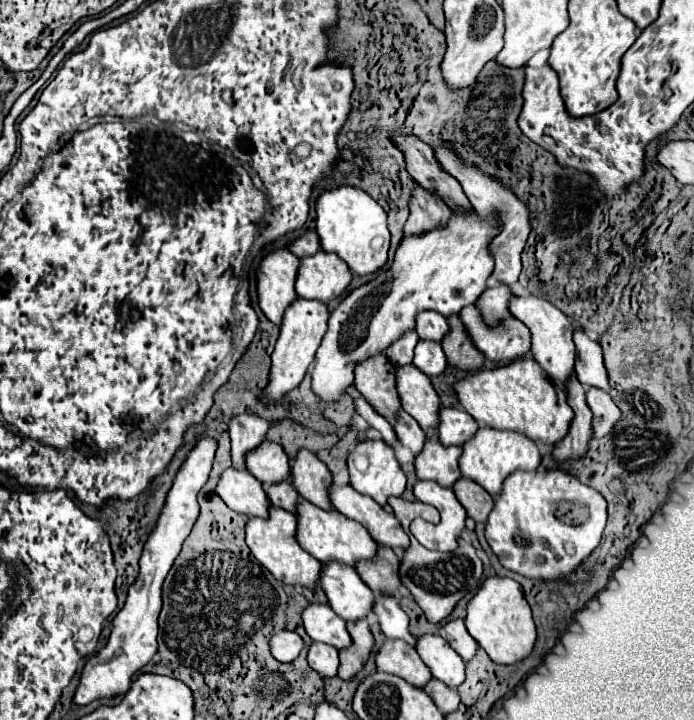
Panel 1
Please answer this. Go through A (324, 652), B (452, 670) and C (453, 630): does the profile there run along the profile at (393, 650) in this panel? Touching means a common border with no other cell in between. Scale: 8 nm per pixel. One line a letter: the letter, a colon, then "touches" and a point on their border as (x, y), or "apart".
A: apart
B: touches (423, 661)
C: apart

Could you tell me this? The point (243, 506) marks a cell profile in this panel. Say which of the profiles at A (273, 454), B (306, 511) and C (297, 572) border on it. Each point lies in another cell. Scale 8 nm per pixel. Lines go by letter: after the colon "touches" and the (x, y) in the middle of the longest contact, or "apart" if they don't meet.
A: touches (254, 477)
B: apart
C: touches (259, 516)

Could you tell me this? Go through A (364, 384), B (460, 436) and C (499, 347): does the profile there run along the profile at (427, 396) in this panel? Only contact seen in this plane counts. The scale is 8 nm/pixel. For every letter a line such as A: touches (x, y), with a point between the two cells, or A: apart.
A: touches (395, 388)
B: touches (437, 416)
C: apart

